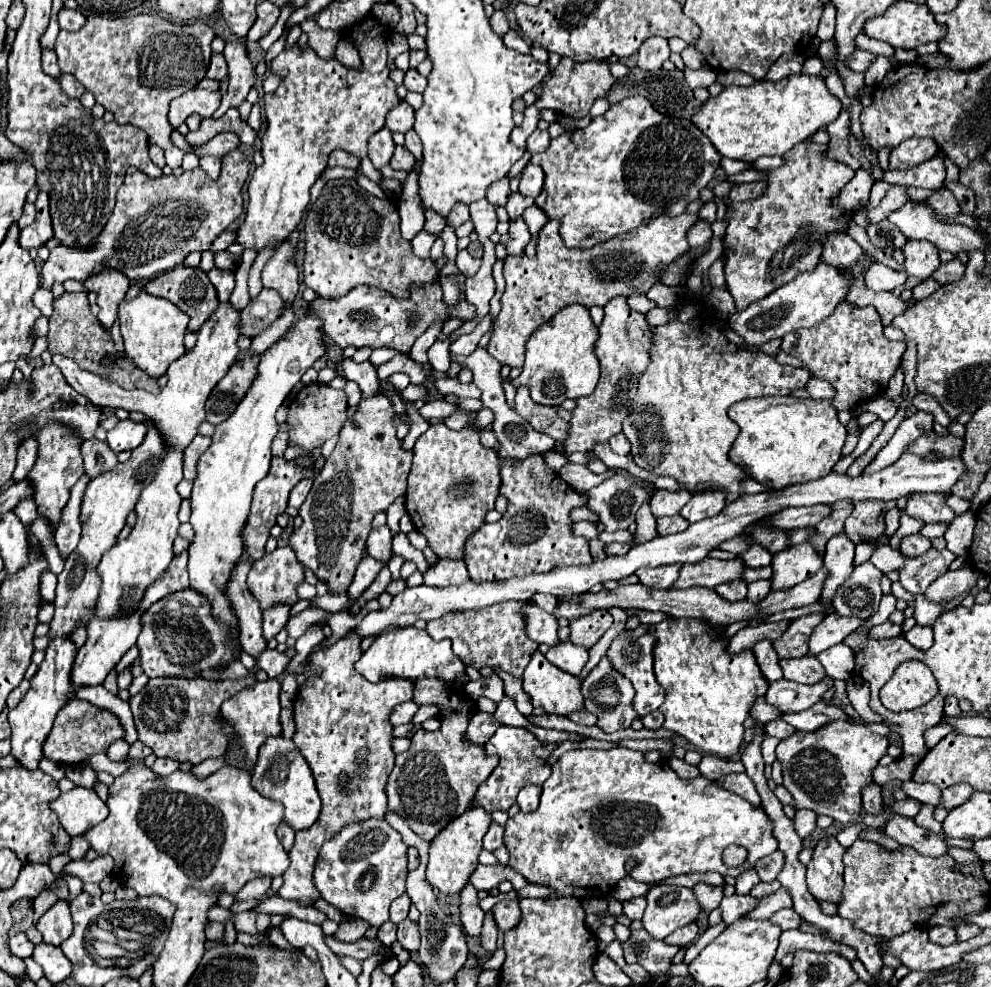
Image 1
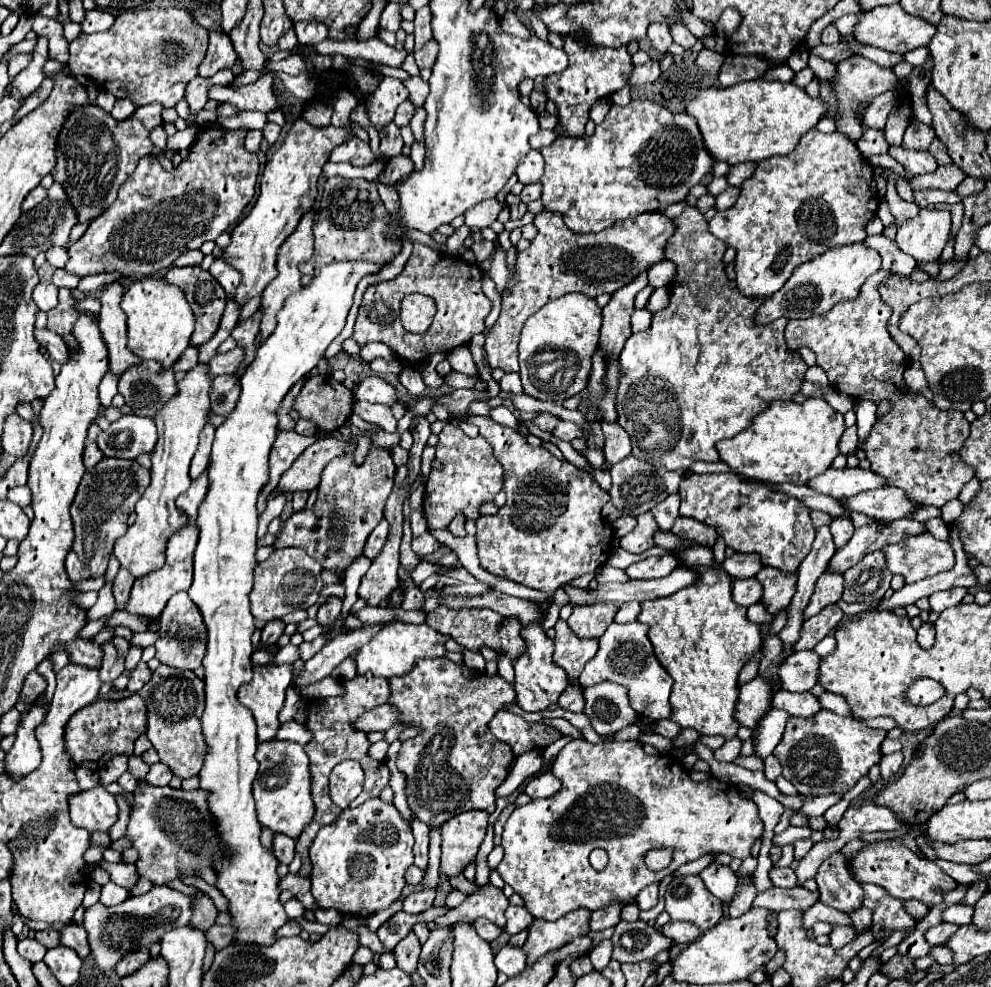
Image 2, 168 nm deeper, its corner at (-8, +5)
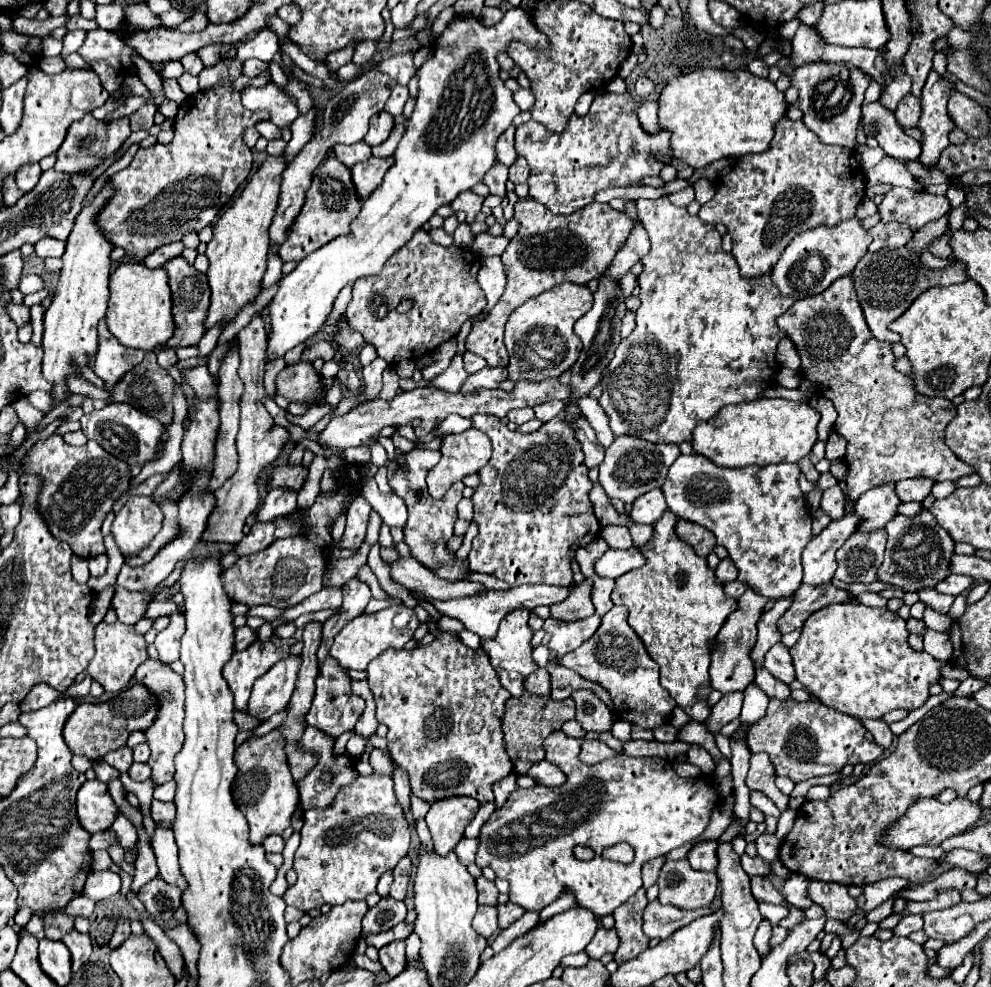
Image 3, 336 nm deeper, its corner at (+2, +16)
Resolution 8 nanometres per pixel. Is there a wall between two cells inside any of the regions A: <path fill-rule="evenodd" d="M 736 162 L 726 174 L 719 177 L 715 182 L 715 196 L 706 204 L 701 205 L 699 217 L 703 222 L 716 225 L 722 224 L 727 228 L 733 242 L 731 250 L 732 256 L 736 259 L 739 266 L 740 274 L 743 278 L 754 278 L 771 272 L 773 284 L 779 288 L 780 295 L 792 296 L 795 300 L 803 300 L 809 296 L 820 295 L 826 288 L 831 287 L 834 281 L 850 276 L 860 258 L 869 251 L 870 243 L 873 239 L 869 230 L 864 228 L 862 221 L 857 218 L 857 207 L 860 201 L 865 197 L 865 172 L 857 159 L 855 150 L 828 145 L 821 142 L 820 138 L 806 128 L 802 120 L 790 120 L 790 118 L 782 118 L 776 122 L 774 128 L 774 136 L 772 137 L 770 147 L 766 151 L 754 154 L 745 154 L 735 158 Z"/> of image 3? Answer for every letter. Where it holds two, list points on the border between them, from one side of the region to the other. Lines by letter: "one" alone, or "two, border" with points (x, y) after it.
A: two, border (855, 216), (842, 219), (832, 226), (819, 224), (802, 231), (781, 252), (771, 271)

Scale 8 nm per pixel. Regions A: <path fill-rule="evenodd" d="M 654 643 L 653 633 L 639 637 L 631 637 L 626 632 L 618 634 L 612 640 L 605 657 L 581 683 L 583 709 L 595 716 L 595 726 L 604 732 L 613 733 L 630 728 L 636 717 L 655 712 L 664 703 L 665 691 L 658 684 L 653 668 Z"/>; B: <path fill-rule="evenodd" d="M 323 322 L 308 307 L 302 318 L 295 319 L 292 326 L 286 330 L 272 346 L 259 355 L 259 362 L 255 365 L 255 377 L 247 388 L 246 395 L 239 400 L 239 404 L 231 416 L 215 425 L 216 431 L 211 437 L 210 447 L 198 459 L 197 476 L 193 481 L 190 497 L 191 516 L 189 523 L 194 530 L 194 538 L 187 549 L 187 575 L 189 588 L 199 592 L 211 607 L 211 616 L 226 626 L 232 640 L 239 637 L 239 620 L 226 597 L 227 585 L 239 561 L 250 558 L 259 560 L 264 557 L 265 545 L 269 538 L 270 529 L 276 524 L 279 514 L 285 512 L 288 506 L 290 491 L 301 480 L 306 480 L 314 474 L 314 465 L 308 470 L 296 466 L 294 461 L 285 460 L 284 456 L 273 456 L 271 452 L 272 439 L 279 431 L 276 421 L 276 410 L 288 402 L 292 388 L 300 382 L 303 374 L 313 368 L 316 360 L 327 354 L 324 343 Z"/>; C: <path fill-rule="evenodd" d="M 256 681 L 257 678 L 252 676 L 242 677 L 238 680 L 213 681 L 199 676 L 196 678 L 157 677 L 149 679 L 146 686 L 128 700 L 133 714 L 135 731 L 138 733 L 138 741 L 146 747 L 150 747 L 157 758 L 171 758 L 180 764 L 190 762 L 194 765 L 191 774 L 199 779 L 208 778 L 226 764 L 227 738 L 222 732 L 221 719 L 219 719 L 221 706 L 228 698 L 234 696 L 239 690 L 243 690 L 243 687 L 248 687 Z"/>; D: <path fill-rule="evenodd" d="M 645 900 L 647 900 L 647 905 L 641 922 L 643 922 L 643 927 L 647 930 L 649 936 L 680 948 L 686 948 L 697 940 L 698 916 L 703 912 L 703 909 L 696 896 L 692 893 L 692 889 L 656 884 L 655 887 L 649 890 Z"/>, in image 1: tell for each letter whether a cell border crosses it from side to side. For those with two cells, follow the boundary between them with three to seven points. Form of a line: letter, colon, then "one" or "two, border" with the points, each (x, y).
A: two, border (604, 657), (616, 671), (630, 682), (634, 690), (631, 706), (638, 715)
B: two, border (273, 456), (266, 475), (253, 490), (249, 514), (242, 530), (243, 552), (241, 559)
C: two, border (224, 758), (210, 757), (194, 765)
D: two, border (697, 922), (690, 922), (678, 927), (663, 941)

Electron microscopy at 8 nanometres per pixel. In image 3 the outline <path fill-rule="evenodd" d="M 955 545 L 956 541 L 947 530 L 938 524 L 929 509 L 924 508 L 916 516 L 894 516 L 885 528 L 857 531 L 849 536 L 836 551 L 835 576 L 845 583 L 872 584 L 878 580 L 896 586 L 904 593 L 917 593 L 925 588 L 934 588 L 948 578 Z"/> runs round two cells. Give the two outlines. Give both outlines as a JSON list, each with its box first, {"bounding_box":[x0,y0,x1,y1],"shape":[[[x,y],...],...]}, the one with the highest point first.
[{"bounding_box":[877,509,956,593],"shape":[[[922,509],[916,516],[894,516],[885,529],[887,543],[882,565],[877,573],[878,581],[896,586],[904,593],[917,593],[925,588],[934,588],[936,584],[948,578],[956,541],[938,524],[929,509]]]},{"bounding_box":[836,528,887,584],"shape":[[[885,528],[871,532],[857,531],[836,551],[836,578],[853,584],[872,584],[877,580],[887,543]]]}]

